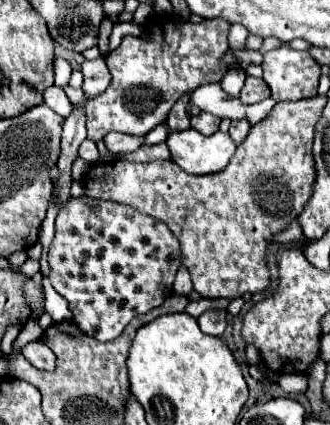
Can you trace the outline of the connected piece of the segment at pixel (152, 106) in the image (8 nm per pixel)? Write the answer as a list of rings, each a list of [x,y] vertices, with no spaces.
[[[161,18],[161,30],[149,30],[149,38],[125,36],[107,56],[113,76],[109,88],[85,104],[87,138],[99,142],[109,132],[145,136],[167,120],[171,106],[181,94],[209,82],[221,82],[227,72],[227,66],[221,64],[221,58],[229,50],[227,34],[229,22],[221,18],[203,20],[201,24]]]

